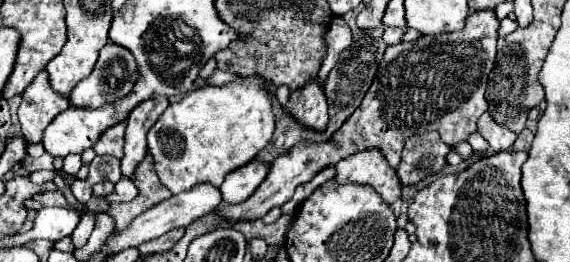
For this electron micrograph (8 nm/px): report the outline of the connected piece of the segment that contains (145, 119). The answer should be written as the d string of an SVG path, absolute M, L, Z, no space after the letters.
M161 96L159 100L143 100L131 110L125 130L125 156L121 158L121 172L125 176L131 178L135 166L143 160L143 154L147 152L147 132L165 112L167 104L169 100Z

